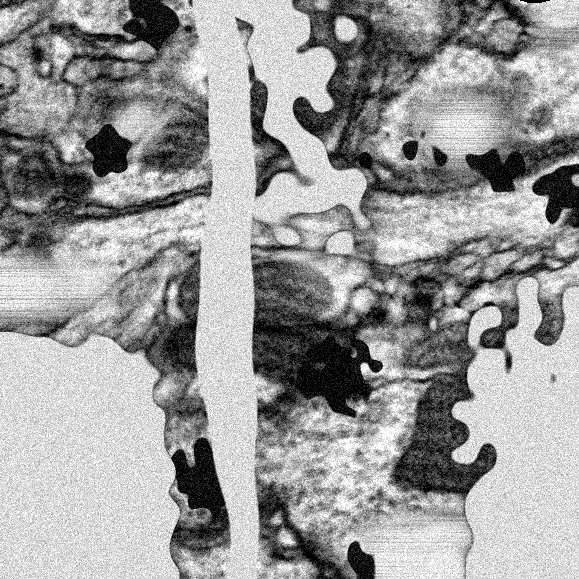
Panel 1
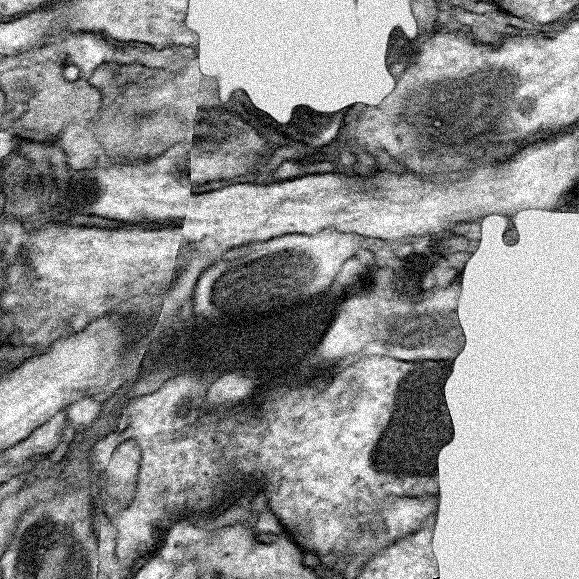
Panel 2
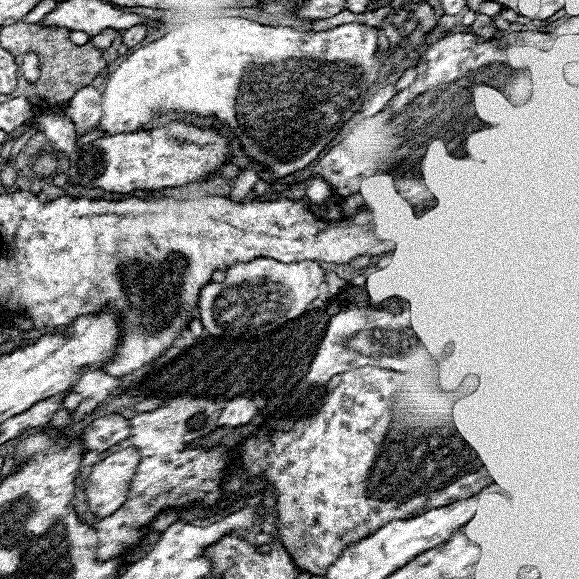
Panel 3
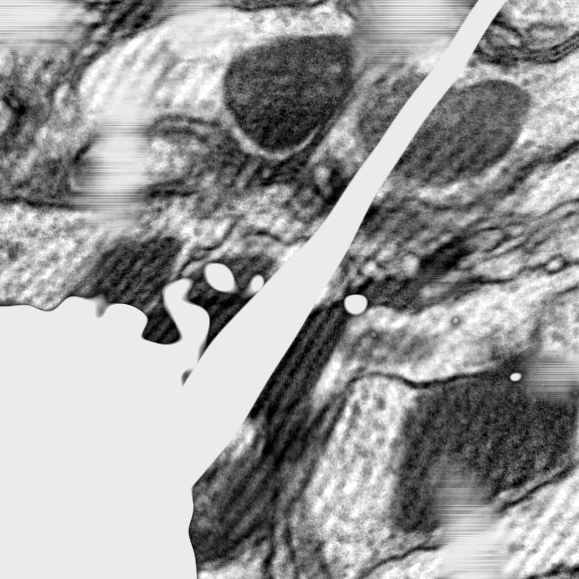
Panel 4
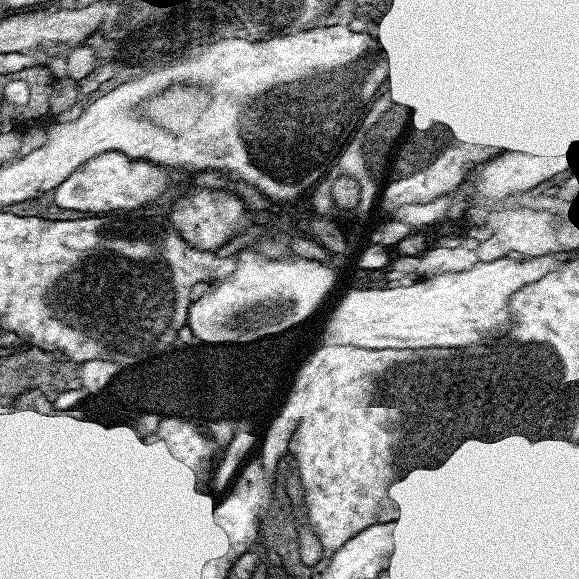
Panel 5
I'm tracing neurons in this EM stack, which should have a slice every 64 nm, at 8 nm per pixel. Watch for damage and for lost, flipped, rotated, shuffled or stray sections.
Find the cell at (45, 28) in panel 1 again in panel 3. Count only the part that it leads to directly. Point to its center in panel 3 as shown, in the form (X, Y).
(42, 10)

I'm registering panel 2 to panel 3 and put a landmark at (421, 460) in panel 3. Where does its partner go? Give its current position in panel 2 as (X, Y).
(418, 445)

